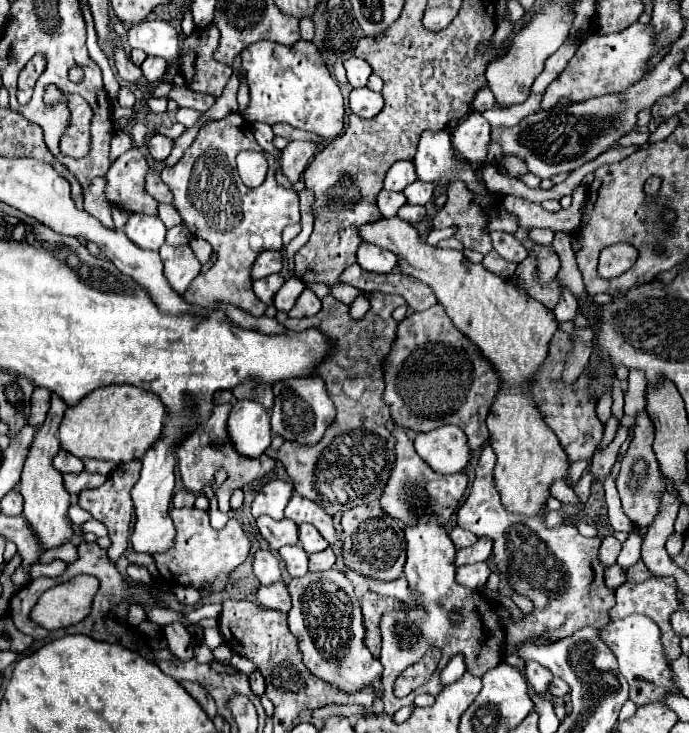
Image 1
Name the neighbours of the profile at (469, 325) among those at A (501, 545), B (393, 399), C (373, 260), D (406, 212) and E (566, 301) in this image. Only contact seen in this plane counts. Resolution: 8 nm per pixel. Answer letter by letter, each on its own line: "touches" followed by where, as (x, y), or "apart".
A: touches (498, 491)
B: touches (483, 357)
C: touches (383, 249)
D: touches (406, 221)
E: touches (554, 316)

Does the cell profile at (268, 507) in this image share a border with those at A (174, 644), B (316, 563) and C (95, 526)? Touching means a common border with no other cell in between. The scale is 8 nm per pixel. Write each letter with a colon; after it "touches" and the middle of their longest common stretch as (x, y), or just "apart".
A: apart
B: apart
C: apart

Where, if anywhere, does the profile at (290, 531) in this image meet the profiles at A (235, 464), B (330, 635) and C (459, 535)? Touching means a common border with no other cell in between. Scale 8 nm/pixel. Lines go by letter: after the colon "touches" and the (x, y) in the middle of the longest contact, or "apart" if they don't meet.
A: apart
B: apart
C: apart

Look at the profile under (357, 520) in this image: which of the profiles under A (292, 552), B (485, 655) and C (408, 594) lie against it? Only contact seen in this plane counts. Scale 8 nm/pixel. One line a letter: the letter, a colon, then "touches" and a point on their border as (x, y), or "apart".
A: apart
B: touches (405, 551)
C: touches (370, 577)

